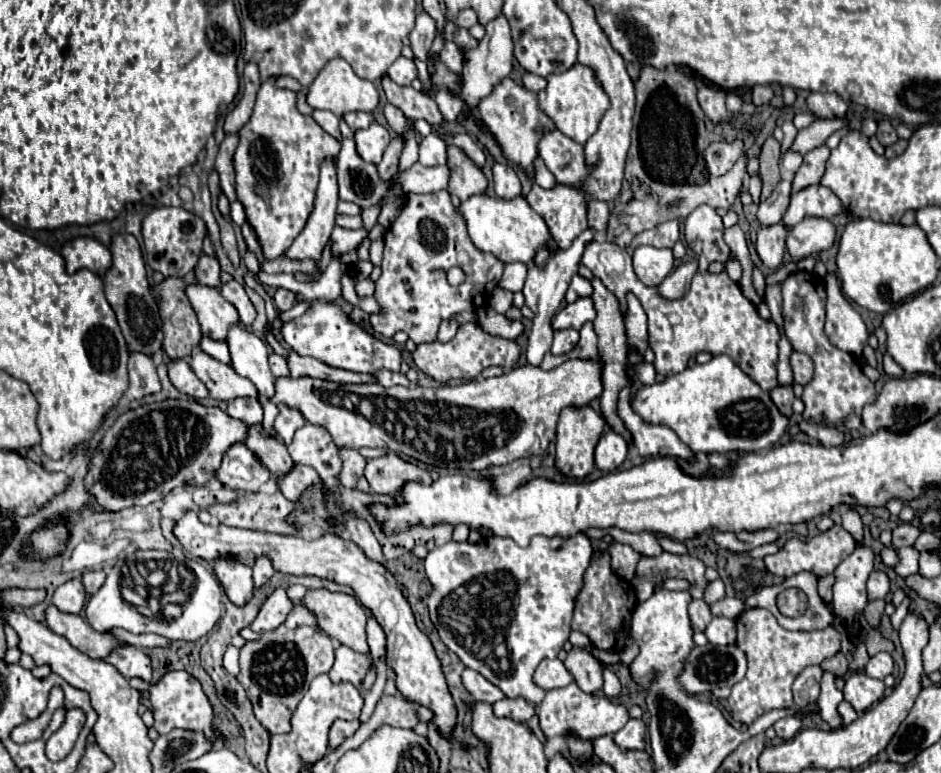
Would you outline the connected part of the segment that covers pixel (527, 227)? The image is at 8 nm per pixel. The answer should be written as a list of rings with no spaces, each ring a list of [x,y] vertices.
[[[473,195],[457,205],[457,213],[463,217],[473,245],[481,251],[497,255],[505,263],[513,263],[513,261],[531,263],[535,253],[543,245],[555,249],[543,217],[539,217],[523,197],[505,201],[505,199],[491,199],[487,195]]]

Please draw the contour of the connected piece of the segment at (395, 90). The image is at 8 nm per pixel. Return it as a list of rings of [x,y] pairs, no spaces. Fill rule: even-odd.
[[[387,75],[381,77],[381,85],[383,85],[383,91],[387,95],[387,101],[395,107],[399,107],[405,117],[409,119],[425,119],[429,125],[433,127],[439,127],[443,121],[441,121],[441,113],[435,105],[435,101],[429,97],[429,95],[423,95],[419,91],[415,91],[413,87],[401,87],[401,85],[395,85]]]

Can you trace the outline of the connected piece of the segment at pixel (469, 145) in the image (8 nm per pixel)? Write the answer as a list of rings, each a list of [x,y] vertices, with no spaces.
[[[461,133],[461,135],[453,135],[453,143],[457,145],[457,147],[461,147],[479,167],[485,163],[485,155],[483,155],[483,151],[475,145],[475,141],[469,137],[469,135],[465,135],[465,133]]]

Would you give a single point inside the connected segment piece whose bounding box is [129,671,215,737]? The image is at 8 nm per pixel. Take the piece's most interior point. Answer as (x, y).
(178, 701)

